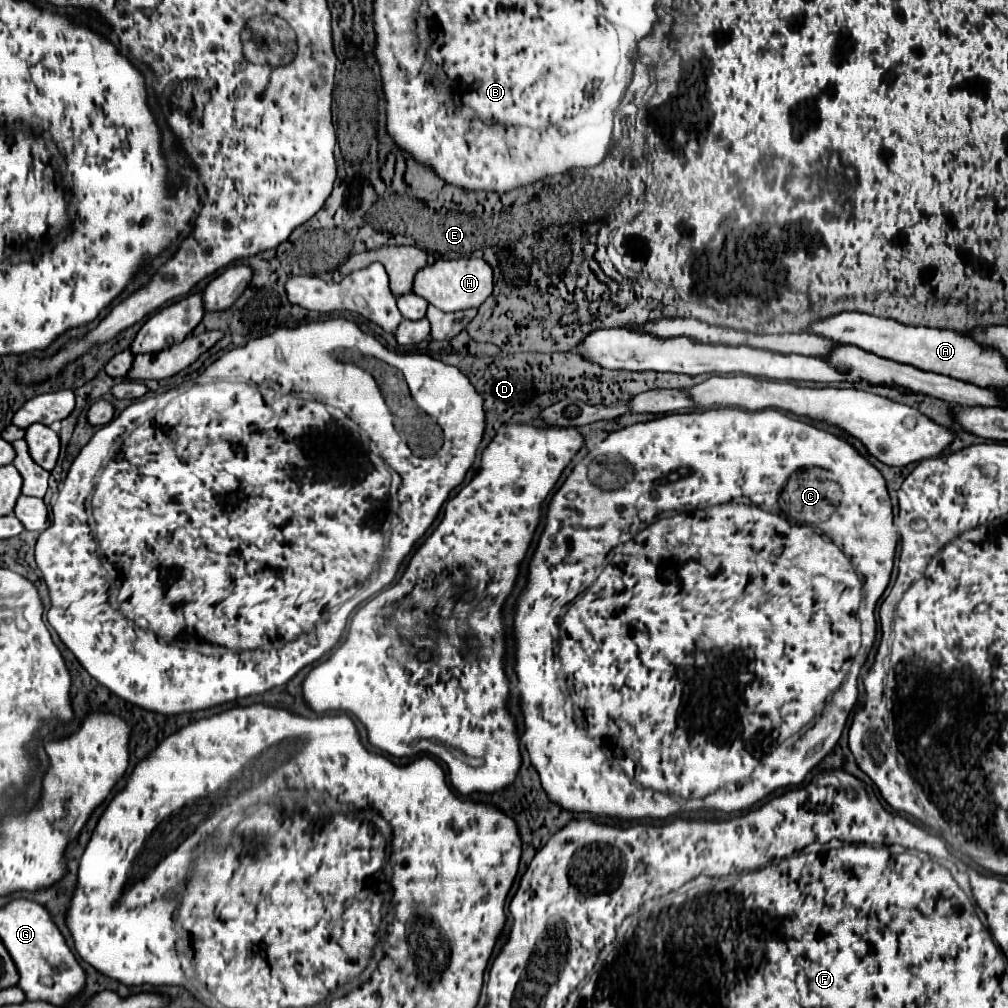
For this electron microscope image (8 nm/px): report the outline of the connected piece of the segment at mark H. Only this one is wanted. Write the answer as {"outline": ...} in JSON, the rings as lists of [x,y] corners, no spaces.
{"outline":[[[441,259],[417,273],[413,291],[441,311],[479,307],[493,291],[493,269],[483,259]]]}

